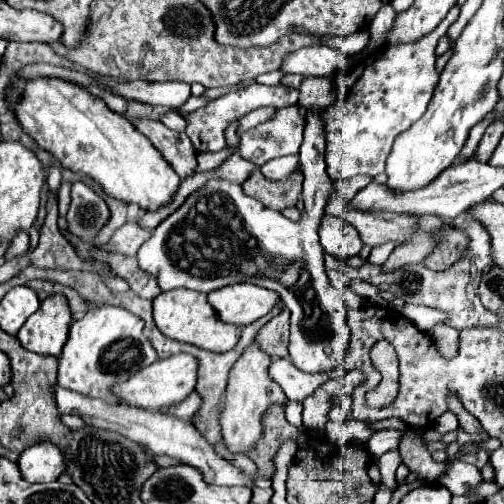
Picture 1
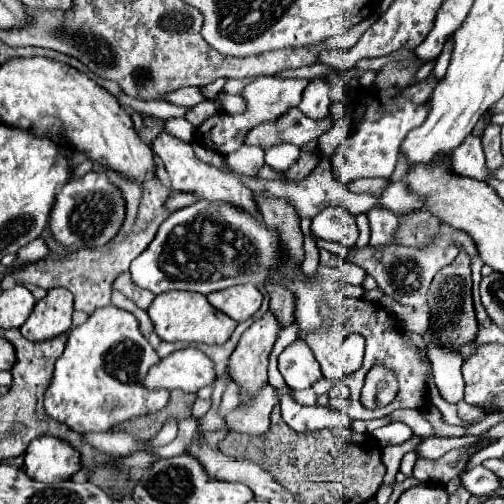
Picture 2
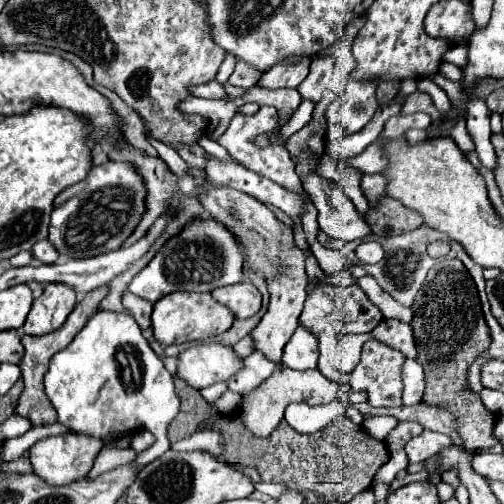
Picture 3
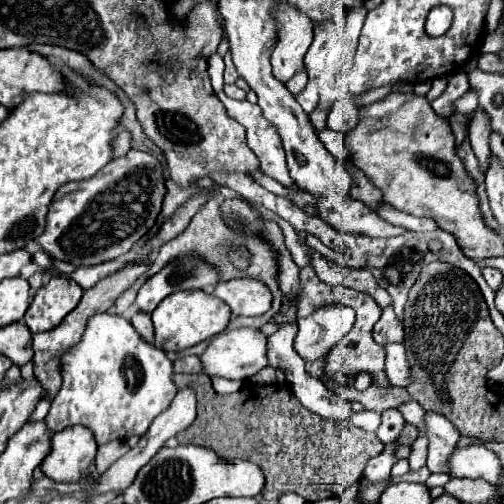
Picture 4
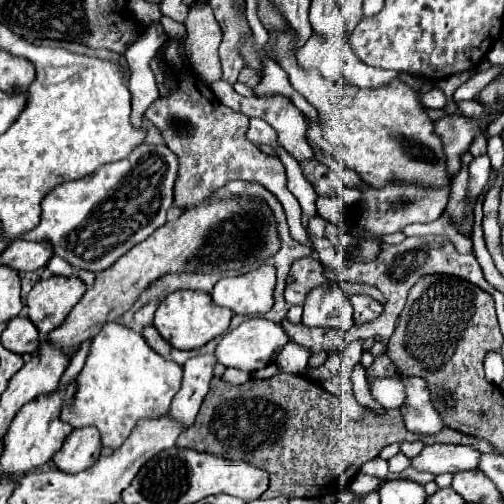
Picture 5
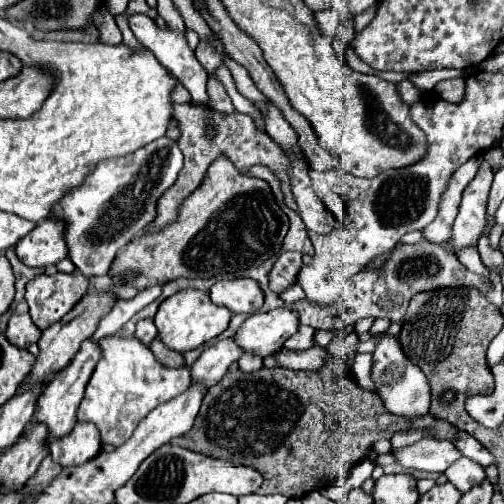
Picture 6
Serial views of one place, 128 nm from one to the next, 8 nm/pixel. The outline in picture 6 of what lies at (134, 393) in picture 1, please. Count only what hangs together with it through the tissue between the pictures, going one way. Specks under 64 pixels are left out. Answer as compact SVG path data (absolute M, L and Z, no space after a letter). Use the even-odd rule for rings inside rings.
M286 306L268 310L268 312L256 312L236 332L236 342L244 348L244 352L254 352L264 358L264 356L276 352L278 348L282 348L284 342L298 332L298 326L300 326L300 320L296 320L296 312L292 312Z

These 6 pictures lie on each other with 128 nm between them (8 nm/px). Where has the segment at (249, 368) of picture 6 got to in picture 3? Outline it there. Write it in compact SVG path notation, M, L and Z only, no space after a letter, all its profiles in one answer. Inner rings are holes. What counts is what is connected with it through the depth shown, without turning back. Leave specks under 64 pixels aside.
M212 384L212 386L204 388L204 390L200 390L200 394L202 394L208 402L214 402L214 400L218 400L226 390L228 390L228 384Z

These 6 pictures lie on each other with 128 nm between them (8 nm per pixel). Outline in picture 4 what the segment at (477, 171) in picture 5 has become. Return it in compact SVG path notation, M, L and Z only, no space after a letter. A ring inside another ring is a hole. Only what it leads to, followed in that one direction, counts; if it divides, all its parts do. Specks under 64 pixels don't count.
M476 108L476 112L472 114L472 122L470 122L470 144L478 158L478 166L482 172L486 172L492 162L492 150L488 146L490 132L492 128L490 128L488 114L482 108Z

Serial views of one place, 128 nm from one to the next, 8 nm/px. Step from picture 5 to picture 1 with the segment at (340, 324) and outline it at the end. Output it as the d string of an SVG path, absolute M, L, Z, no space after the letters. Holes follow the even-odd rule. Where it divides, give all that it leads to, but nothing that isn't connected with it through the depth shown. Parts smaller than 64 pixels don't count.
M280 358L278 362L270 364L270 378L280 384L280 388L290 400L302 402L308 394L312 394L320 384L328 380L328 374L326 372L324 374L322 372L316 372L316 374L300 372L300 368L292 364L292 360Z

